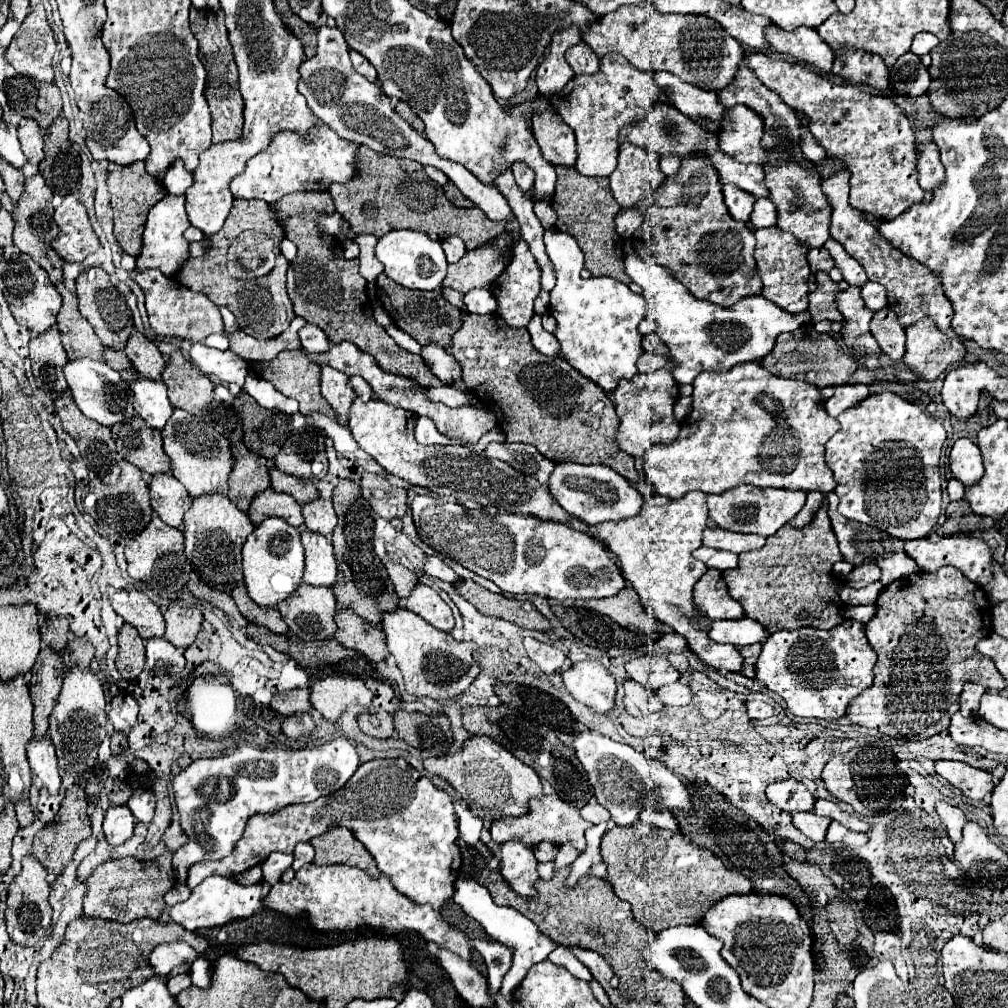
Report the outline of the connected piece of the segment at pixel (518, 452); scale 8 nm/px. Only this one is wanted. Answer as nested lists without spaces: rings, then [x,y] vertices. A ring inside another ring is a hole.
[[[490,443],[490,447],[486,449],[486,455],[506,461],[514,469],[522,471],[524,475],[532,475],[542,483],[548,483],[548,479],[554,471],[554,463],[550,459],[546,459],[542,453],[538,453],[534,445]]]

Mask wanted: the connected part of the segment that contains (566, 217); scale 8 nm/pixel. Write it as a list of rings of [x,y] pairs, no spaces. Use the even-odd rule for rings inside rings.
[[[556,167],[558,181],[556,181],[556,193],[552,199],[552,207],[558,213],[556,229],[572,235],[578,245],[582,247],[586,255],[584,267],[592,271],[594,277],[608,275],[622,283],[630,283],[630,277],[624,271],[624,253],[620,247],[620,237],[614,231],[614,217],[620,211],[620,205],[616,203],[608,177],[584,177],[574,167]],[[612,247],[612,253],[610,253]]]

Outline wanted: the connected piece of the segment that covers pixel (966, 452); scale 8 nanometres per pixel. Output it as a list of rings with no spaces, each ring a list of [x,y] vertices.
[[[958,439],[954,443],[948,463],[950,463],[952,477],[958,479],[964,487],[972,487],[984,475],[980,449],[970,439]]]

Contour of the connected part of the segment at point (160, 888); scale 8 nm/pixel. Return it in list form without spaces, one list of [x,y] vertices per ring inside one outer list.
[[[170,851],[162,853],[158,859],[152,861],[138,861],[134,857],[108,859],[106,863],[98,865],[86,879],[88,889],[84,893],[84,915],[112,919],[118,923],[130,923],[142,917],[158,919],[160,913],[166,909],[164,893],[168,893],[174,883],[176,875],[172,869]]]

